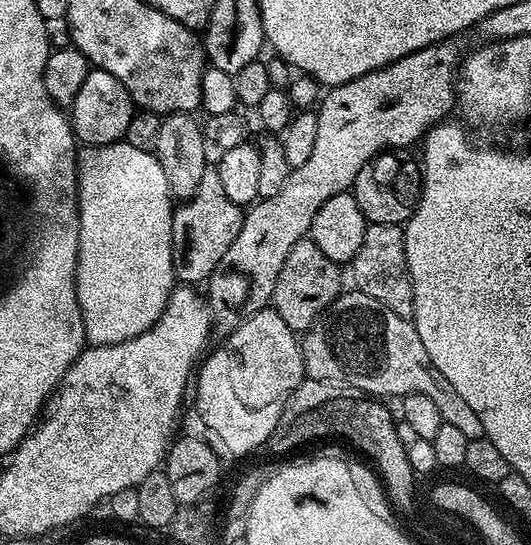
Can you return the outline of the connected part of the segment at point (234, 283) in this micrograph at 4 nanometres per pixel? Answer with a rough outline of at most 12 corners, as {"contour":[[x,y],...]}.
{"contour":[[447,38],[323,95],[310,160],[260,198],[206,283],[224,332],[370,159],[456,102]]}

